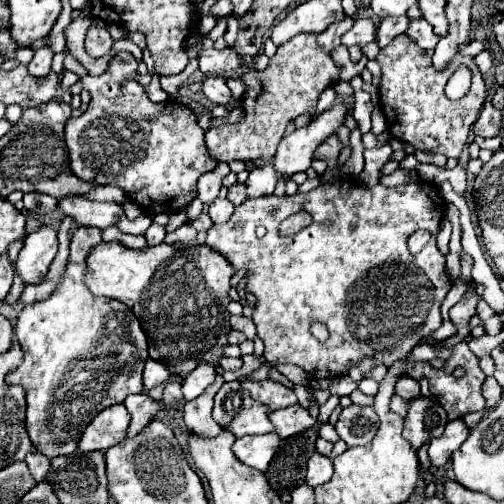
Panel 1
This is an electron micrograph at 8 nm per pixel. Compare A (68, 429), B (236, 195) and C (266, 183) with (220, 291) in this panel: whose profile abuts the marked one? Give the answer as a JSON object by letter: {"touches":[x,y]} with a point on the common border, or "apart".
{"A":{"touches":[114,299]},"B":"apart","C":"apart"}

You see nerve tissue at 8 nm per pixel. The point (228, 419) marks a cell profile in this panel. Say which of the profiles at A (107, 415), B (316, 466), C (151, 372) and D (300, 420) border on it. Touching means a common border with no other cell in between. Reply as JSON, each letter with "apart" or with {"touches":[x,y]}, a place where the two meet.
{"A":"apart","B":"apart","C":"apart","D":{"touches":[272,422]}}

